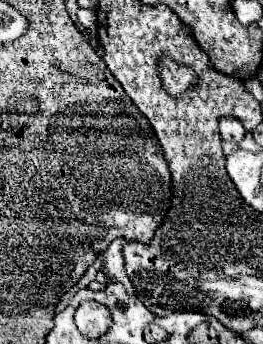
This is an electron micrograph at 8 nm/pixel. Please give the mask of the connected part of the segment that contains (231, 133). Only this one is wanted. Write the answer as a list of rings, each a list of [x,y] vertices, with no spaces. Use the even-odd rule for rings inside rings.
[[[225,116],[219,120],[219,132],[221,132],[221,138],[231,144],[239,144],[245,136],[243,124],[239,124],[239,120],[235,120],[233,116]]]

